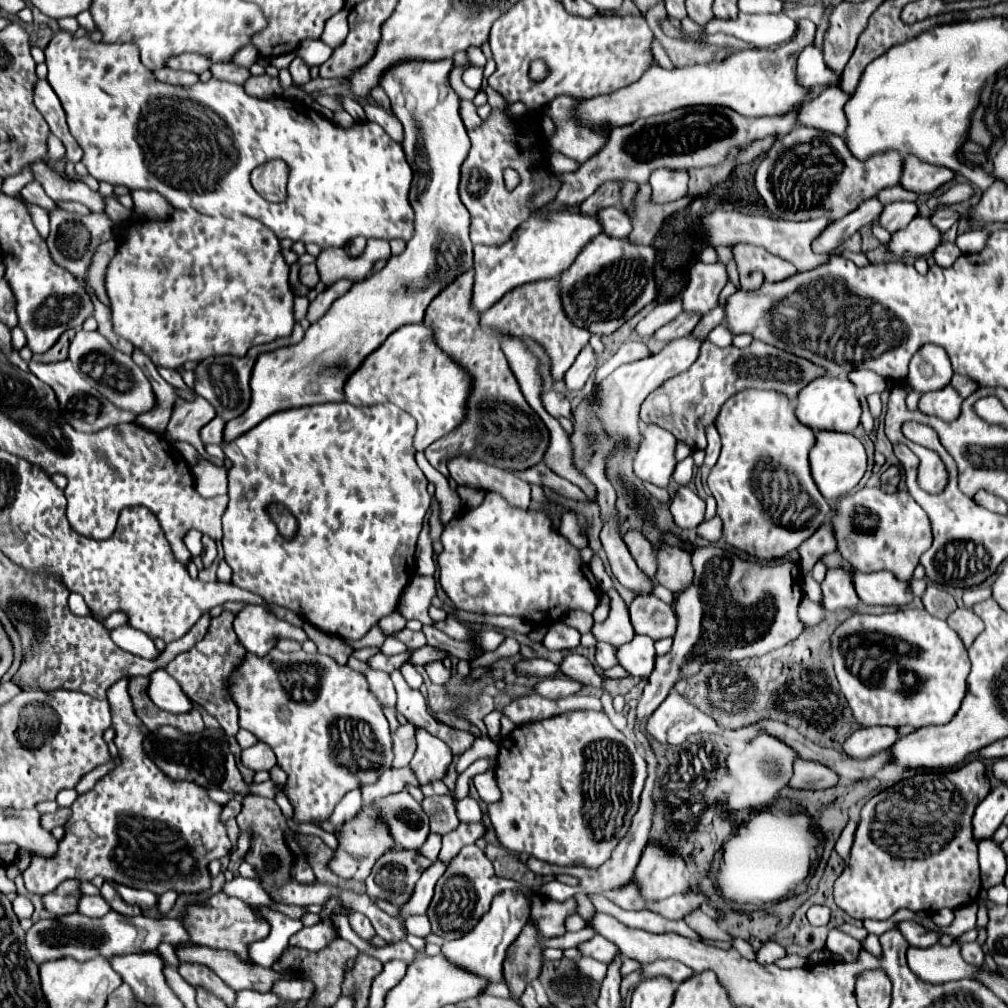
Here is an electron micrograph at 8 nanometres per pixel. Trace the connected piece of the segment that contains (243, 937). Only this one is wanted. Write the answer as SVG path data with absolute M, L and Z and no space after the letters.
M216 893L208 901L198 901L198 903L186 905L180 921L184 923L190 939L196 945L236 951L242 959L248 959L248 953L246 953L248 943L264 939L270 933L270 925L266 921L258 919L258 915L246 903L242 903L236 897L226 897L224 893Z

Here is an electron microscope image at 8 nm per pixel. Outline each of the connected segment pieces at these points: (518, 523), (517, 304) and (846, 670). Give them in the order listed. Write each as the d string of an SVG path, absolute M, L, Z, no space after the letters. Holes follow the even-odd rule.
M486 493L484 503L472 511L460 513L446 523L442 533L444 551L438 555L440 585L456 609L492 615L516 615L530 623L554 623L566 611L582 609L592 614L600 603L598 583L590 567L580 559L578 549L552 529L546 513L514 509L496 493Z
M548 279L548 281L540 281L540 283L526 283L520 289L512 289L508 295L504 295L504 299L500 299L500 303L496 303L496 307L484 311L484 315L480 317L480 325L488 327L490 331L500 331L500 335L512 335L516 339L530 337L532 341L542 345L552 361L550 373L556 381L560 381L564 377L564 373L572 367L580 349L590 339L590 331L574 327L566 319L566 315L560 307L556 279Z
M902 609L884 615L852 615L834 629L830 651L840 691L860 727L922 727L948 723L960 709L966 693L966 677L972 667L960 635L956 635L946 621L932 617L926 609ZM900 641L910 643L912 651L900 653ZM904 673L916 677L912 691L906 691L902 681Z

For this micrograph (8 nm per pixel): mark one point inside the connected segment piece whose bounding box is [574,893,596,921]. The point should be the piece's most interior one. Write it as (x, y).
(585, 909)

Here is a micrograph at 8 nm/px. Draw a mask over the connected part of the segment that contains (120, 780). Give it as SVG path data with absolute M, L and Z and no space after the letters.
M128 679L116 681L108 689L108 701L112 707L112 725L116 727L116 747L118 759L116 767L104 775L92 791L78 795L72 805L72 817L64 825L66 835L60 841L60 851L54 859L36 859L32 857L30 867L22 873L26 889L38 895L46 895L54 891L64 879L82 879L90 881L96 875L102 875L108 881L124 883L136 889L148 889L156 895L162 895L170 889L178 893L198 893L210 887L208 861L224 857L230 847L230 839L226 835L224 825L220 823L222 807L208 799L204 787L190 781L174 781L166 773L162 773L156 763L144 751L144 725L132 711L132 703L128 697Z

